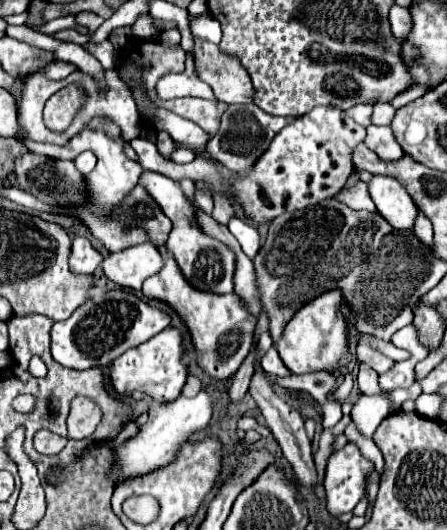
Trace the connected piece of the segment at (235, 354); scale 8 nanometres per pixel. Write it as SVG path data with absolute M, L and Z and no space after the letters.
M171 257L165 261L165 267L157 273L157 277L153 275L143 283L143 295L147 299L167 303L181 317L197 351L197 363L209 377L225 381L239 369L253 343L255 319L245 311L235 293L213 295L193 289L189 283L185 283L185 277L181 271L177 271L177 263Z

